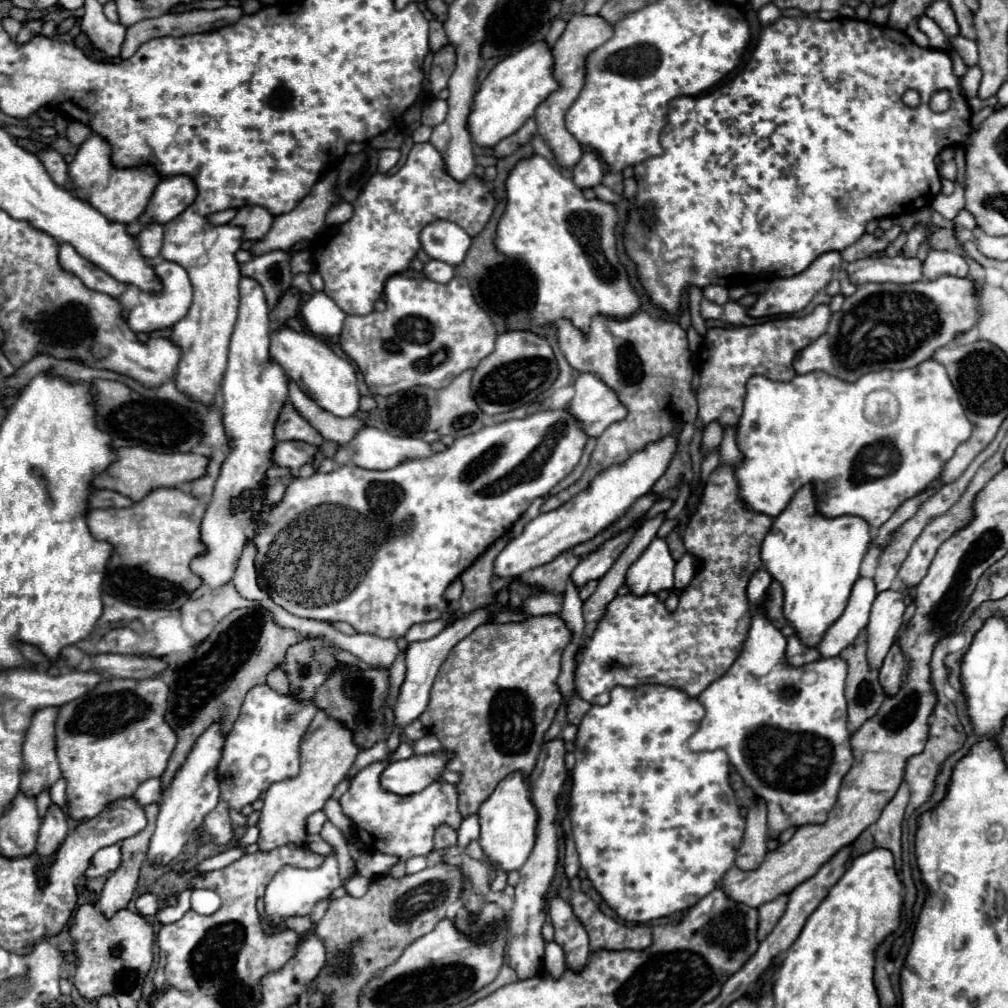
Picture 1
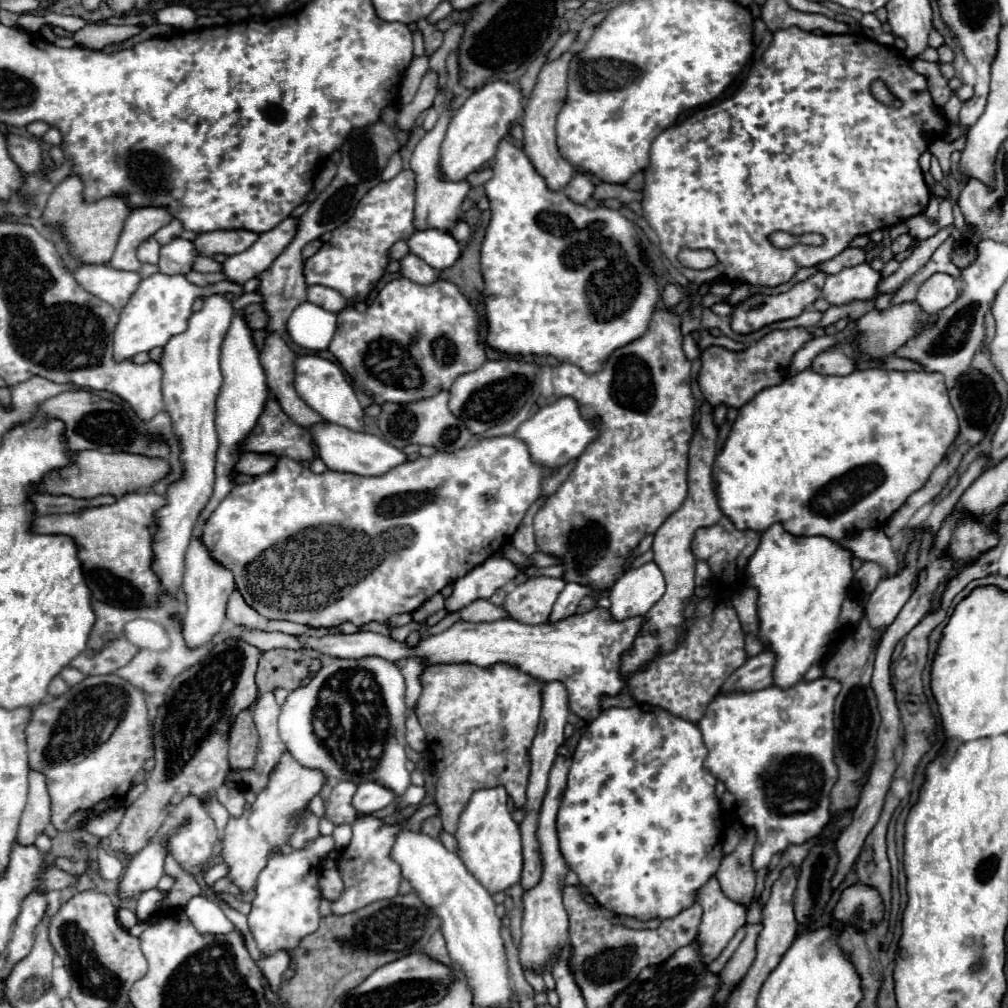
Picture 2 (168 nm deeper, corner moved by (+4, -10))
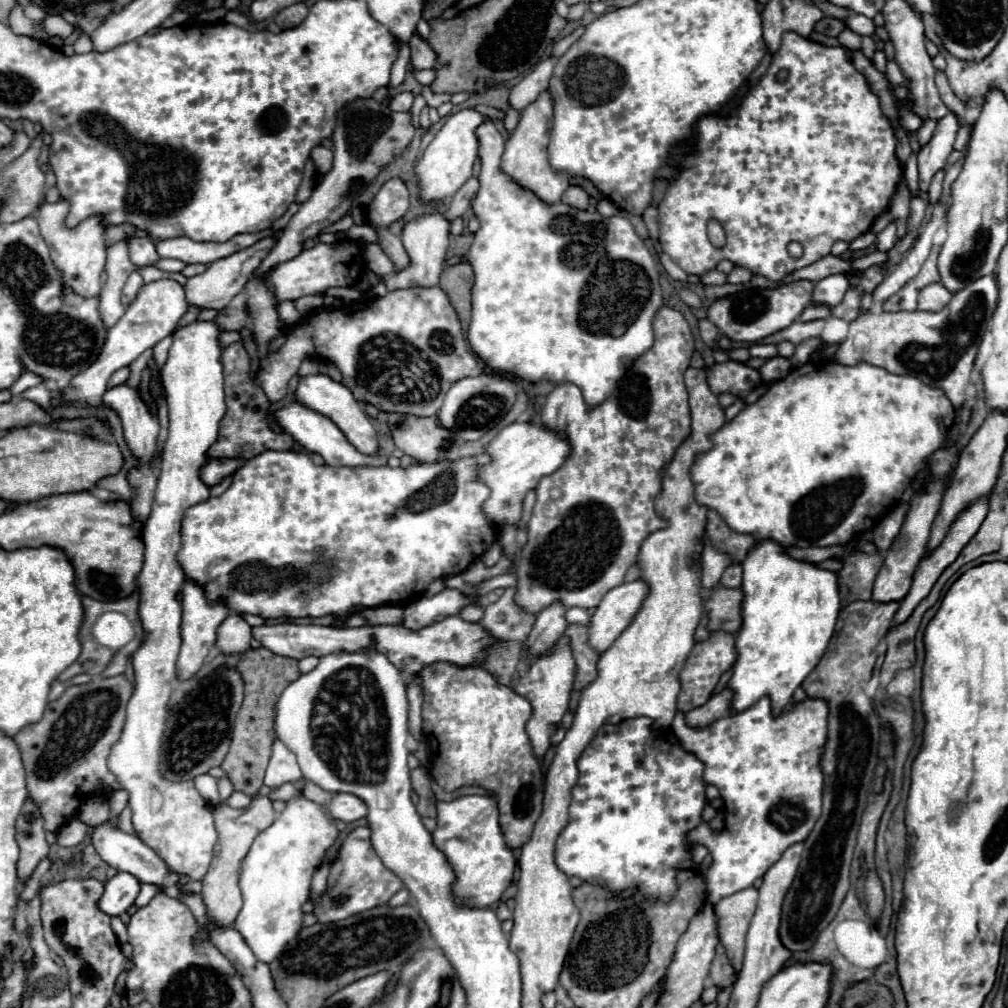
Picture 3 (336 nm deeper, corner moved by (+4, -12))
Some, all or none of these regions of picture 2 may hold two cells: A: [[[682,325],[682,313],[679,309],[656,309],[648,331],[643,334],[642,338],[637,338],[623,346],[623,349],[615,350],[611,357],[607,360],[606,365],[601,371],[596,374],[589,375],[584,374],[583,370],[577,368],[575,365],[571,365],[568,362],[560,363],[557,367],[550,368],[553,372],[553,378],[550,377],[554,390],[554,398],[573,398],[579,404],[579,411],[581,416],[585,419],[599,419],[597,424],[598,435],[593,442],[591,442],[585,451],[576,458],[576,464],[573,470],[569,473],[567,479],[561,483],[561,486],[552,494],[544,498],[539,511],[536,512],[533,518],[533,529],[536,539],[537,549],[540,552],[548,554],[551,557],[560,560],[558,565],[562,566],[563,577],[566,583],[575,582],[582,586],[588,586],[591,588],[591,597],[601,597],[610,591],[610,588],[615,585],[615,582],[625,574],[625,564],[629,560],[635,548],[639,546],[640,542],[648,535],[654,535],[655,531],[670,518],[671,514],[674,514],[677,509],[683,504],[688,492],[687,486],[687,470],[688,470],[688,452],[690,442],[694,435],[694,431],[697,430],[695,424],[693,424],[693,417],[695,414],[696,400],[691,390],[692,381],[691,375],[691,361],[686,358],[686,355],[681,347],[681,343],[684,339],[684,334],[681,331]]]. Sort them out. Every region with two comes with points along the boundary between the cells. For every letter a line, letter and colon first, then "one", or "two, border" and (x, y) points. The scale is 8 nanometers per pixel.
A: one

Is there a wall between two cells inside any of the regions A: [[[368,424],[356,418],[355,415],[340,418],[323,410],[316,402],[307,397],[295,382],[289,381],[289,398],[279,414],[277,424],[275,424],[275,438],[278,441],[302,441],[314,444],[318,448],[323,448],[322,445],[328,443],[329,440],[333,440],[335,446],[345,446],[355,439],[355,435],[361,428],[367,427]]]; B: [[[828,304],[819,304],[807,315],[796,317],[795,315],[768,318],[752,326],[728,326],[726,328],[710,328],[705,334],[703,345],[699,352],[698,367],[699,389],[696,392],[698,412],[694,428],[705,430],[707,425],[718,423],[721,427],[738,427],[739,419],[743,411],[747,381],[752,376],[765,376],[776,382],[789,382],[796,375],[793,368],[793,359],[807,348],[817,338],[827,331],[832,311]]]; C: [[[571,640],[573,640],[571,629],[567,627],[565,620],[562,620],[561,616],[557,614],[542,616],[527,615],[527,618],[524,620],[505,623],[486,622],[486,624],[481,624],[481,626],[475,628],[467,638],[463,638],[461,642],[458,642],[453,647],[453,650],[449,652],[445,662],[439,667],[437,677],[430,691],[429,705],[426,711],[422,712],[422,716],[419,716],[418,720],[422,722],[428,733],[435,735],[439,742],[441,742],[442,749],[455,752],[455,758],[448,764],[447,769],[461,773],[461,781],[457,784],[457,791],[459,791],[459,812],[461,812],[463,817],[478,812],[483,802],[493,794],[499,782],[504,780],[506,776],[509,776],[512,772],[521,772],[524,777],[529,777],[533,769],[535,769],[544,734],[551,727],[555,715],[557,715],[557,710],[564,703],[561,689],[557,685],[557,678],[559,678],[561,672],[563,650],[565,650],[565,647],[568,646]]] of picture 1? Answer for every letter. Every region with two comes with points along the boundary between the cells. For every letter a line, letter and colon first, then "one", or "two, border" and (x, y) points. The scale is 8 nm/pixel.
A: two, border (288, 400), (320, 433), (325, 442)
B: one
C: one

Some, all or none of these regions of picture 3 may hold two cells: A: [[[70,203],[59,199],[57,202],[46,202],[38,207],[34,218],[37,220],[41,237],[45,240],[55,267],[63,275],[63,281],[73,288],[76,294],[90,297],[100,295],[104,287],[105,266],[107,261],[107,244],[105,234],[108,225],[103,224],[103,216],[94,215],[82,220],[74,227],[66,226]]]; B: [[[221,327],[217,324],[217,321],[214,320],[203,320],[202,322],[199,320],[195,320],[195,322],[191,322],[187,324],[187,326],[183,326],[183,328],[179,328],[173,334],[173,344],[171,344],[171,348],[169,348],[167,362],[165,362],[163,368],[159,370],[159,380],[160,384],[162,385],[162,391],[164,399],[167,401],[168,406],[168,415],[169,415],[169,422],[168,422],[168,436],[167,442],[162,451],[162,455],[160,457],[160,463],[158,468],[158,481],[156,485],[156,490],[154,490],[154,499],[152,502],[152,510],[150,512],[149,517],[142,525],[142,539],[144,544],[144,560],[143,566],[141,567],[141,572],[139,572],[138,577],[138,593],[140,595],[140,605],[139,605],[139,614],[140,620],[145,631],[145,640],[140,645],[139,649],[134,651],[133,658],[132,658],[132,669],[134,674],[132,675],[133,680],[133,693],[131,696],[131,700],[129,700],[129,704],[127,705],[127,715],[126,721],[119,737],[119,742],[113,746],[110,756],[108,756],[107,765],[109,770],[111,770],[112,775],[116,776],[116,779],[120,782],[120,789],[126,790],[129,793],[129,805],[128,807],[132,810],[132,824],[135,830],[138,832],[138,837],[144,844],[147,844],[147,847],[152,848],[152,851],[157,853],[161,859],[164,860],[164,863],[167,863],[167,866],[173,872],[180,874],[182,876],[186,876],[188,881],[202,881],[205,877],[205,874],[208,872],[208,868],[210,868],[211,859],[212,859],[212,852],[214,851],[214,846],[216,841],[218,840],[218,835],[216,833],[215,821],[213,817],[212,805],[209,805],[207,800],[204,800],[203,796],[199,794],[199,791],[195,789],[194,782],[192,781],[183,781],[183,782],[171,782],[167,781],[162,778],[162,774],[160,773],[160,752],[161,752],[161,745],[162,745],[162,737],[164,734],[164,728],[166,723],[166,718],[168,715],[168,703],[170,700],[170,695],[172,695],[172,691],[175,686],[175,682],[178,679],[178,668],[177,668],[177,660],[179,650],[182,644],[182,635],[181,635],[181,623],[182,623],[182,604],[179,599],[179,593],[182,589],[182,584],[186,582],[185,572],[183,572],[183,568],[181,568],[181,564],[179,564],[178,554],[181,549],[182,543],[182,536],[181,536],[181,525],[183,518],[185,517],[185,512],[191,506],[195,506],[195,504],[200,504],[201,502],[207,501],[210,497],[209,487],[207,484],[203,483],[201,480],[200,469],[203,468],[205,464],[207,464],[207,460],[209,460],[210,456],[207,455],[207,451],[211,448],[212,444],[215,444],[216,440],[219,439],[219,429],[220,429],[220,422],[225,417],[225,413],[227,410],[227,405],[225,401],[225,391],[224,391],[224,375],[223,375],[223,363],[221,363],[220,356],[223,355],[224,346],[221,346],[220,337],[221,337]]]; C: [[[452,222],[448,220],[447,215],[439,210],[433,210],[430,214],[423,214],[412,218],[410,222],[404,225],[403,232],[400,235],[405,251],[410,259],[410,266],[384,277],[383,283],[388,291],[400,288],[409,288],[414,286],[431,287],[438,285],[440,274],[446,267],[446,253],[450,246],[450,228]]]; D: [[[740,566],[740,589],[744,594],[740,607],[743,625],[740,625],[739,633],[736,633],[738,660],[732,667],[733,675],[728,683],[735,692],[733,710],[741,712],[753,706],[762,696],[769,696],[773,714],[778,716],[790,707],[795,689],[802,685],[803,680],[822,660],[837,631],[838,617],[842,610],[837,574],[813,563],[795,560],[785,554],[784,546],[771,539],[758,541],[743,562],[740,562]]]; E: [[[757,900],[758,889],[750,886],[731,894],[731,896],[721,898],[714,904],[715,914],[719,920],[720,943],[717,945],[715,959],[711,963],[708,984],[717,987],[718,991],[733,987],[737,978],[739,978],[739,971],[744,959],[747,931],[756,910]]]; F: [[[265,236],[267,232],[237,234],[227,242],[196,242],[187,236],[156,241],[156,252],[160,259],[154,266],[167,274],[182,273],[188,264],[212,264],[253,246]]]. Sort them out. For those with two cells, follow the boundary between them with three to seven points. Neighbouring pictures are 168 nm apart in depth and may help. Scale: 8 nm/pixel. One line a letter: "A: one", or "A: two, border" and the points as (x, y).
A: one
B: one
C: one
D: one
E: two, border (719, 943), (724, 948), (725, 955), (730, 963), (738, 971)
F: two, border (160, 259), (173, 257), (187, 264)

